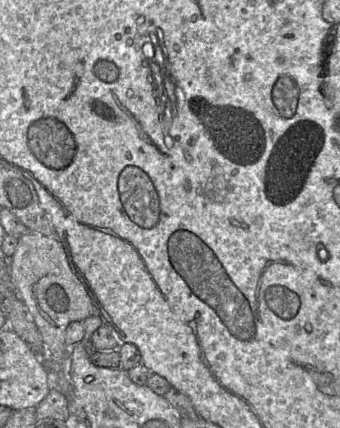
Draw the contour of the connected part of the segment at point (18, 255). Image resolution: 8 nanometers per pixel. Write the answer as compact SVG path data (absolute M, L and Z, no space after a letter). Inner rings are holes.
M27 231L19 237L9 270L17 293L41 333L44 359L57 363L63 375L70 380L71 352L74 346L65 341L66 328L71 322L81 322L92 315L100 316L100 311L92 304L84 285L72 272L56 234L44 236L35 231Z

